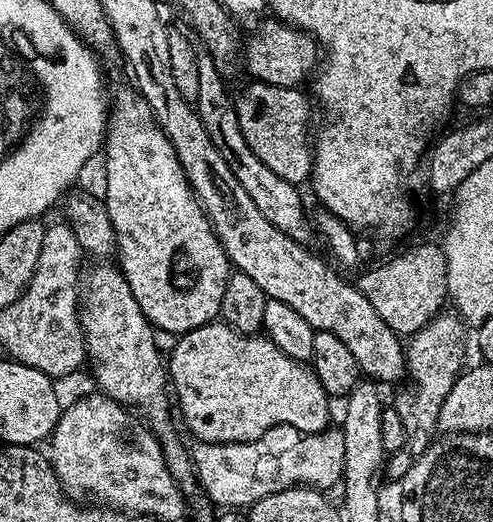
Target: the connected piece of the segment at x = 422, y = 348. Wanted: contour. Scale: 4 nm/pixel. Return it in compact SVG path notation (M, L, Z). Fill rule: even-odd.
M440 312L422 327L410 339L406 347L407 374L415 383L408 390L403 390L393 400L393 406L400 413L405 426L407 442L403 449L392 453L385 462L385 474L395 480L402 480L409 472L411 463L419 458L431 445L439 430L441 404L445 404L445 396L449 388L453 388L455 379L464 369L463 363L463 329L464 323L458 313Z

